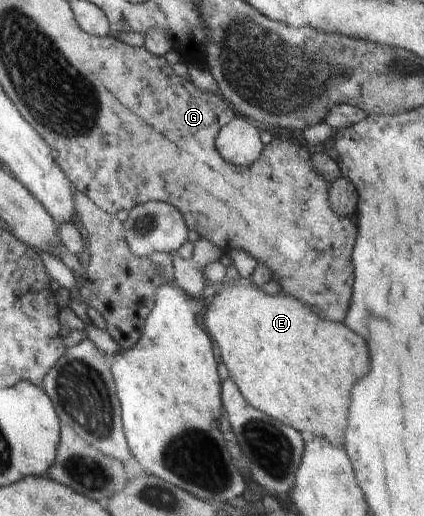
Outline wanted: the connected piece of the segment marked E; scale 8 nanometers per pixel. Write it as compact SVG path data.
M241 280L238 285L228 287L219 294L210 288L202 310L202 325L206 326L208 334L218 344L230 378L236 382L246 402L250 402L254 408L280 422L286 422L288 426L294 426L298 432L304 430L342 446L352 386L358 382L358 378L364 378L370 372L370 352L366 342L344 324L320 320L296 298L266 296L250 284L252 281Z

